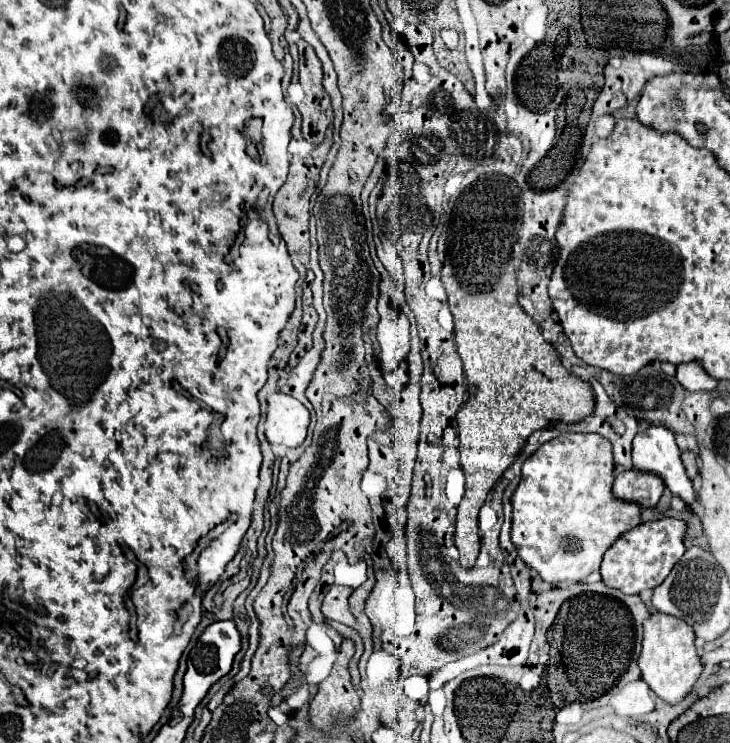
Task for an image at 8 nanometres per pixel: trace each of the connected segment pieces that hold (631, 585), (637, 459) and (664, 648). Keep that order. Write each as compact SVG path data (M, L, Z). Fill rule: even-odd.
M662 518L632 528L630 532L620 536L604 554L600 566L604 584L620 590L622 594L640 594L646 588L656 588L670 574L672 566L684 556L684 532L686 524L676 518Z
M650 426L648 430L644 430L644 434L636 434L634 438L634 444L632 444L632 462L634 462L634 468L638 472L646 472L646 474L654 474L654 476L660 476L664 486L674 494L678 496L692 514L700 516L702 508L700 508L700 498L698 494L694 492L694 486L692 486L692 480L688 478L686 470L684 470L684 464L680 460L680 448L676 446L674 442L674 432L664 428L664 426Z
M654 612L644 620L644 642L638 668L642 672L642 680L668 704L680 702L702 674L702 662L696 654L694 640L694 630L676 616Z

